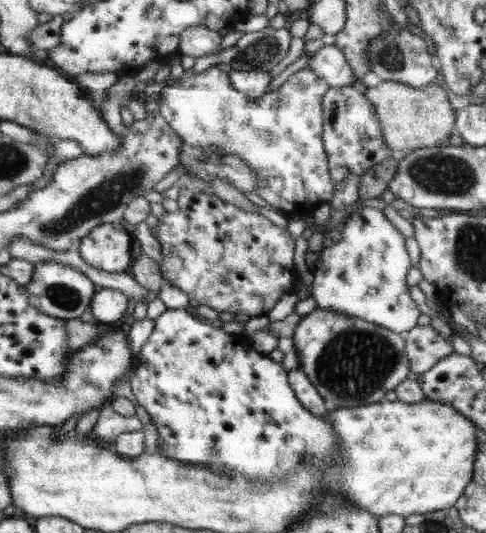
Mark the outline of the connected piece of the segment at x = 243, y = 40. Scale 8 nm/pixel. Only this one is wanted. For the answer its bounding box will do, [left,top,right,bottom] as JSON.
[219,27,291,73]

